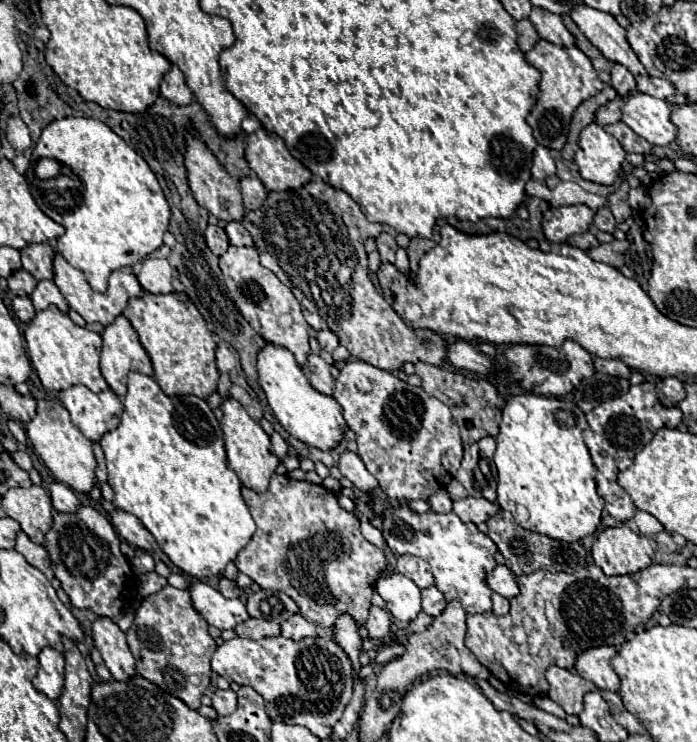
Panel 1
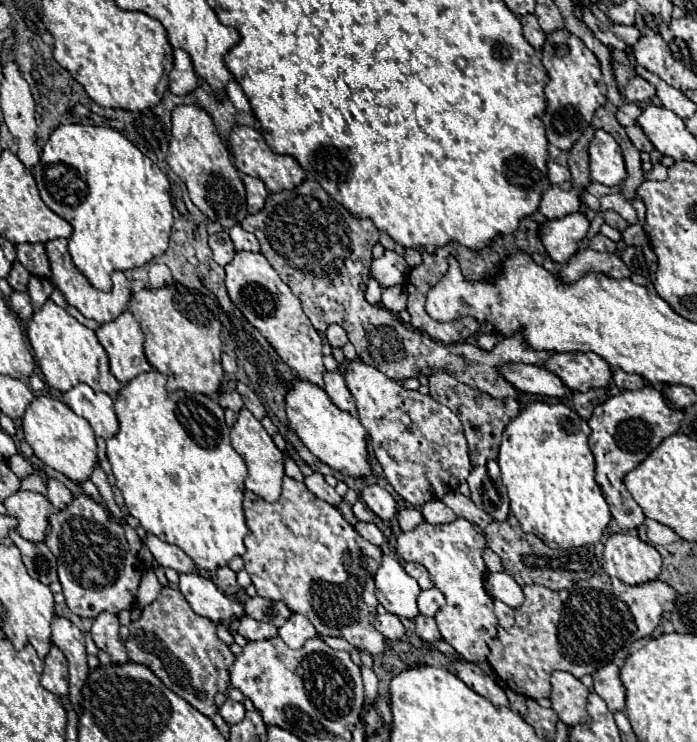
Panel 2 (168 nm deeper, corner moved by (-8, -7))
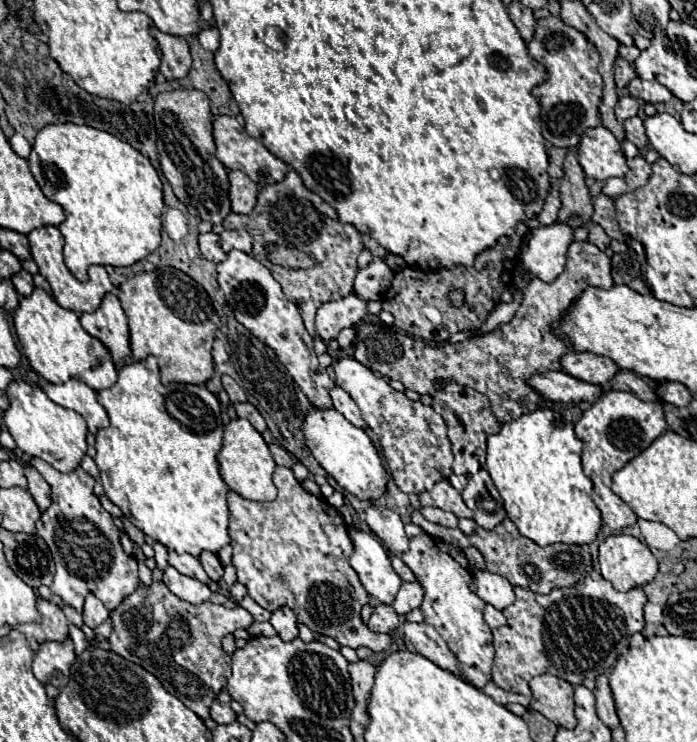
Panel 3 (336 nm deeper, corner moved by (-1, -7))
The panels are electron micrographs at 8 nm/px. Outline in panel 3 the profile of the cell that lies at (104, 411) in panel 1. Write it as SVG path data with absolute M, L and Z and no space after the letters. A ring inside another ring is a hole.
M69 380L63 384L47 384L43 392L59 406L71 408L77 414L81 414L87 422L89 432L97 432L99 428L109 426L109 418L105 408L97 402L95 390L91 390L81 380Z

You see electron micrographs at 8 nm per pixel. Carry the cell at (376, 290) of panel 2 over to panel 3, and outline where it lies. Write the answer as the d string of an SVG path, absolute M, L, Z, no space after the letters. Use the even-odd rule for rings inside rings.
M345 296L343 300L331 300L319 306L315 326L317 334L327 342L337 338L337 334L347 326L357 326L367 314L367 302L357 300L357 296Z

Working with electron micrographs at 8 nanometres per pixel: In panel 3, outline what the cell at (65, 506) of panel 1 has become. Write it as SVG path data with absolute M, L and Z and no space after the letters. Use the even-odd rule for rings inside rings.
M25 466L25 476L27 476L27 482L29 482L29 494L33 496L33 500L37 502L37 506L39 506L39 510L41 512L45 512L47 508L49 508L49 504L51 504L51 488L49 488L49 484L45 482L45 478L33 468L33 466Z

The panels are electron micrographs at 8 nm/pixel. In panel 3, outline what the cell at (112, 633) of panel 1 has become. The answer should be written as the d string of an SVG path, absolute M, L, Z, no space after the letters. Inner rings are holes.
M87 594L85 604L83 604L83 622L89 628L95 628L107 618L109 618L109 610L103 606L103 602L95 594Z

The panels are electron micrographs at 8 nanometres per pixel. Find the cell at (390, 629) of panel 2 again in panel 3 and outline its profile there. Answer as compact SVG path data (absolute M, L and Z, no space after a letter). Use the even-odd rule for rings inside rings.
M373 604L373 614L371 614L371 620L369 620L369 630L373 632L385 632L385 634L391 634L399 628L401 620L397 616L397 612L393 610L393 606L389 604Z

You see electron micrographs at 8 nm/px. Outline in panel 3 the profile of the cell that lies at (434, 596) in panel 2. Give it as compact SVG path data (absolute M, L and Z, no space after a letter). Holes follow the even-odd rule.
M403 582L395 600L393 600L393 608L397 614L405 616L409 614L413 608L419 608L423 600L423 588L419 582Z

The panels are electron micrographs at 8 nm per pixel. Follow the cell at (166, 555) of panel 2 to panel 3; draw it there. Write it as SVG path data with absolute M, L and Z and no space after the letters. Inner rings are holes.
M169 552L169 564L175 566L181 574L185 576L191 576L195 580L199 580L201 584L205 586L211 586L213 588L213 580L205 574L201 562L197 558L193 558L191 554L177 554L177 552Z

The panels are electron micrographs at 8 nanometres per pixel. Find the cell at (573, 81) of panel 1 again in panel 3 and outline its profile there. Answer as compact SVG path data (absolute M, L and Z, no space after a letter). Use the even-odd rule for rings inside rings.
M549 16L537 20L535 36L529 42L529 54L543 64L549 74L543 84L533 88L533 96L541 104L541 126L545 140L559 148L577 146L587 128L601 126L599 104L603 96L603 80L597 72L601 62L597 48L577 28L563 24L559 16Z

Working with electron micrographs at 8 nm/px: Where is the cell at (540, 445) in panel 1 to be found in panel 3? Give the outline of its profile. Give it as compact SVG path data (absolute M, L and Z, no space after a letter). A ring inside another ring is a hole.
M541 408L529 412L513 422L501 426L501 430L487 440L487 472L493 478L503 502L507 516L517 524L519 532L533 542L547 546L555 542L563 544L591 544L601 528L601 512L591 500L593 484L581 468L583 442L575 436L573 424L569 424L559 412Z

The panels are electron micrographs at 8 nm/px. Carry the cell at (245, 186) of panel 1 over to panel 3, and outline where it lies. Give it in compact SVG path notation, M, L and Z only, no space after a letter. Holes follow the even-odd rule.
M229 170L229 200L231 210L237 214L249 214L257 202L259 186L241 170Z

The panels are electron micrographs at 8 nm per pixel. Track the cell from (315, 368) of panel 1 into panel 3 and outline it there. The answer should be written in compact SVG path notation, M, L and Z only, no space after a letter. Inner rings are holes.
M339 386L331 392L331 398L333 398L333 406L335 406L335 410L337 412L341 412L351 424L355 424L357 428L367 428L367 424L363 422L363 418L361 418L361 410L359 410L359 406L353 402L353 398L345 392L345 390L341 390Z

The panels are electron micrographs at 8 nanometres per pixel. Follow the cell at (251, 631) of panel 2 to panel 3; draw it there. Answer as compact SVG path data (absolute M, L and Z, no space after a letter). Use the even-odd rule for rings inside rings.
M163 582L137 586L117 608L111 610L111 650L151 672L167 692L177 696L201 720L209 718L209 706L231 676L231 656L221 648L221 638L235 628L249 628L253 618L241 606L227 610L221 604L189 604L177 598Z

